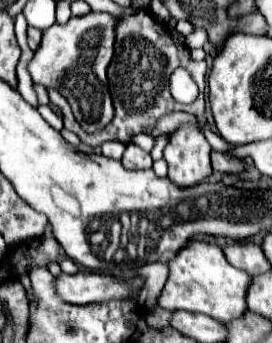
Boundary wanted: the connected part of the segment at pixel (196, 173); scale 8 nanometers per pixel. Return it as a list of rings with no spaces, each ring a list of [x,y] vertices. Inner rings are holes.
[[[182,124],[170,134],[164,148],[164,160],[168,162],[168,178],[180,186],[192,186],[212,174],[210,144],[204,138],[198,124]]]

